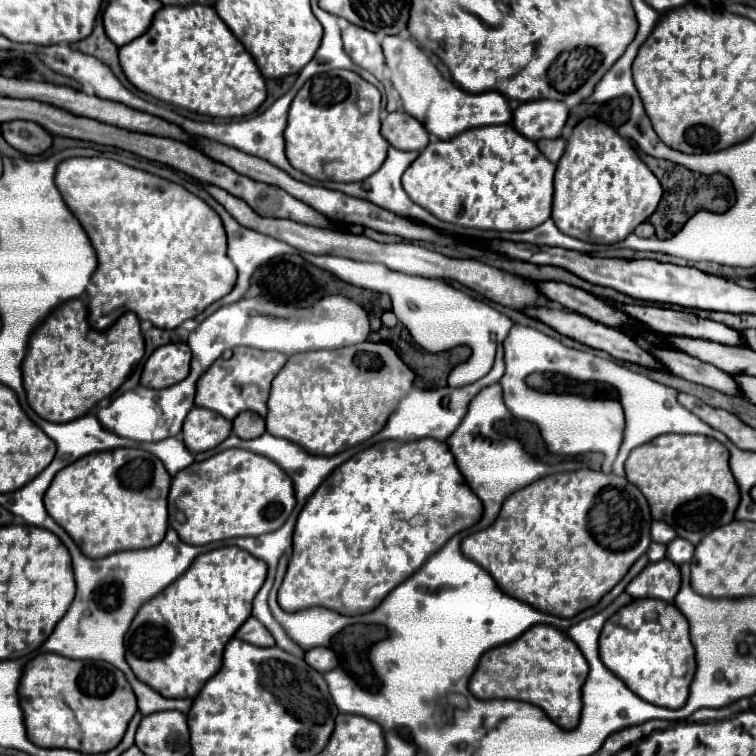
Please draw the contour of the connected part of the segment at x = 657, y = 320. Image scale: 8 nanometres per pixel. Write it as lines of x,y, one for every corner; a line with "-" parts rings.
619,305
615,307
623,309
633,319
641,321
653,331
659,331
663,335
687,335
691,339
711,339
723,345
731,347
743,347
743,333
715,323
711,319
701,319
689,311
675,311
675,309
663,309
663,307
639,307
639,305

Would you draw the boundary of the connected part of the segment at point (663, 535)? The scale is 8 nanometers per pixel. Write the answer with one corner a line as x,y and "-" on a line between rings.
653,521
651,525
651,539
655,543
663,543
667,545
669,541
673,541
677,535
675,535
675,529
673,527
667,527
667,523
663,521

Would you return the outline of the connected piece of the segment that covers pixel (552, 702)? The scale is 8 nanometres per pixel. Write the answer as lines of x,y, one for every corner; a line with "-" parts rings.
533,625
519,639
483,653
469,691
477,699
517,699
541,707
551,721
563,729
573,729
581,717
581,687
589,665
579,647
551,625

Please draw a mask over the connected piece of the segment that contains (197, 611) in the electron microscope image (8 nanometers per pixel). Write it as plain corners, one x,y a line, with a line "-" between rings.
239,547
199,555
191,567
135,615
125,635
125,659
137,679
163,697
193,699
219,667
227,641
251,615
251,603
267,575
267,565

